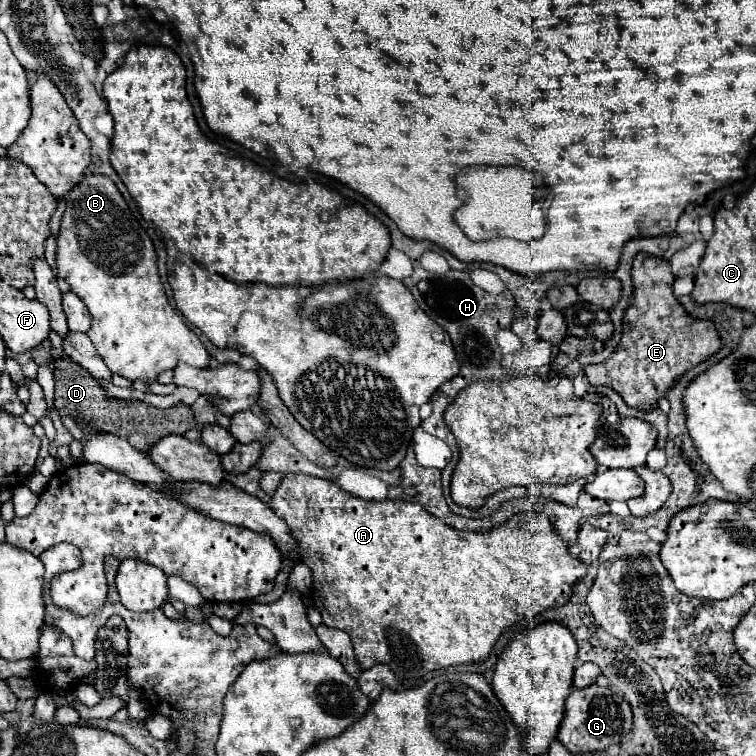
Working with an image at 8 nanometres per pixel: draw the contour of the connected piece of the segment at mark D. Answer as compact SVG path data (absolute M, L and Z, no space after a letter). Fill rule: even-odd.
M44 340L30 352L32 360L42 366L42 364L52 364L54 362L54 382L56 382L56 410L60 416L72 416L80 414L92 428L110 432L116 436L124 436L136 450L148 452L148 448L160 440L166 434L184 434L190 428L196 428L196 420L192 414L192 408L188 404L176 404L166 410L158 410L152 404L140 402L140 400L120 400L106 396L102 386L98 384L96 378L92 378L86 368L82 368L78 362L70 360L68 356L62 358L52 358L52 344L50 340Z

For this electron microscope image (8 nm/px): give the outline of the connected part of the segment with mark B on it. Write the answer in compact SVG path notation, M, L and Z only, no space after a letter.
M86 174L66 198L66 212L60 222L60 234L56 238L56 270L64 278L72 292L82 298L92 314L92 326L86 332L106 366L128 380L150 380L164 370L172 370L176 362L186 362L194 368L208 366L210 356L200 338L184 324L184 320L172 310L164 286L158 274L158 258L154 244L136 216L130 212L124 196L116 184L102 174Z

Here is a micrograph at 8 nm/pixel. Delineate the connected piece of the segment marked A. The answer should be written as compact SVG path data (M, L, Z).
M292 472L284 474L276 494L272 496L270 508L280 518L286 520L294 538L300 542L302 562L312 570L312 576L314 576L312 596L314 596L316 608L322 614L322 622L330 628L338 628L338 630L344 630L350 634L352 644L354 644L354 654L356 654L356 660L362 670L366 670L374 664L388 664L392 668L392 672L402 678L422 678L436 668L448 668L448 666L456 666L456 664L486 660L494 642L498 640L498 636L502 634L502 630L506 626L512 626L522 618L532 618L546 608L564 604L570 596L572 584L576 584L586 574L586 566L582 564L582 560L574 558L568 552L568 544L554 532L548 516L542 512L528 512L528 520L524 520L520 516L512 516L488 532L454 530L454 528L446 526L440 518L432 516L428 510L424 510L416 502L388 500L388 498L386 500L362 500L362 498L348 494L332 480L324 480L324 478L316 478L316 476L308 476L308 474L292 474Z

